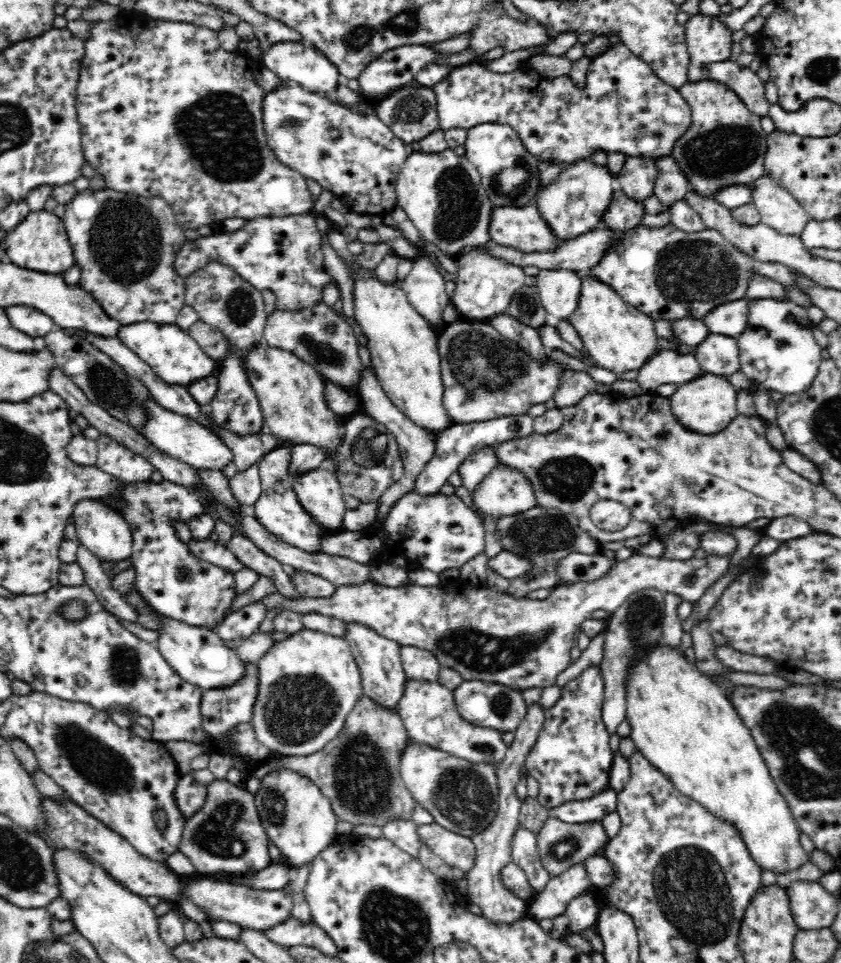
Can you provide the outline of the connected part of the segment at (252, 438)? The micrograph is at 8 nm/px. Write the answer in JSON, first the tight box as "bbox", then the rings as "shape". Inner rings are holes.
{"bbox":[202,408,266,471],"shape":[[[202,408],[202,413],[206,417],[206,426],[218,434],[220,438],[232,449],[234,455],[234,464],[238,471],[246,470],[248,467],[258,464],[260,458],[266,453],[266,449],[262,446],[261,430],[258,432],[250,432],[250,434],[235,434],[223,426],[219,426],[211,413],[211,409]]]}

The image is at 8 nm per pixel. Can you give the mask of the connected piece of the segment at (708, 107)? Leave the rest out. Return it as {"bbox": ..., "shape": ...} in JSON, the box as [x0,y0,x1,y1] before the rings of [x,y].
{"bbox":[671,80,767,199],"shape":[[[700,80],[684,84],[678,89],[691,108],[692,124],[678,138],[671,156],[688,179],[690,190],[715,199],[715,194],[724,187],[748,184],[765,176],[764,158],[767,152],[767,133],[760,126],[760,117],[748,110],[744,101],[728,86],[716,80]]]}

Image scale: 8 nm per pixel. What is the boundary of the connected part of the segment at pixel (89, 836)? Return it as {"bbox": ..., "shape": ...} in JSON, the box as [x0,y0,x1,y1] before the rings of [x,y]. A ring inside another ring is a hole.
{"bbox":[34,794,292,931],"shape":[[[40,794],[40,811],[44,820],[40,822],[40,826],[36,826],[34,832],[53,851],[68,849],[82,853],[128,891],[144,899],[157,896],[174,906],[179,905],[182,899],[190,899],[211,921],[230,921],[243,928],[262,931],[284,922],[291,914],[292,897],[287,889],[251,889],[242,883],[230,883],[211,876],[202,879],[178,878],[166,863],[141,855],[123,836],[86,812],[66,794],[58,800]]]}

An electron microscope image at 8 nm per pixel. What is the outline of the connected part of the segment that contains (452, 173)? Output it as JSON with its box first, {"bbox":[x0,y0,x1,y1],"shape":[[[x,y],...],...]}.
{"bbox":[395,149,495,259],"shape":[[[452,149],[438,153],[414,151],[398,173],[395,191],[397,205],[412,220],[423,240],[433,244],[444,254],[456,259],[464,252],[491,240],[489,228],[495,206],[483,187],[480,171],[465,156],[458,156]]]}

